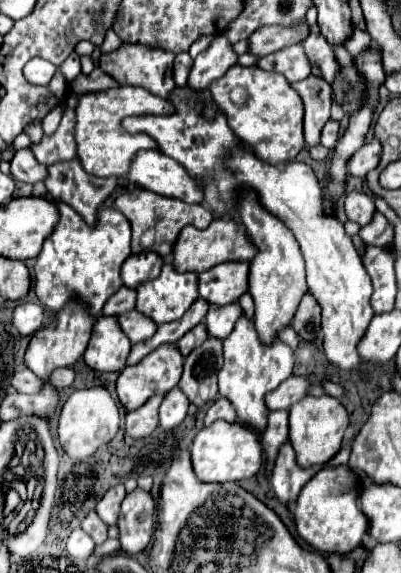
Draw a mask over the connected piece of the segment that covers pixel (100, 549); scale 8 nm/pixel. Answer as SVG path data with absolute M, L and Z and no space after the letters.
M107 539L101 546L97 546L94 550L94 555L102 556L107 554L113 554L119 552L120 550L120 543L117 539Z

